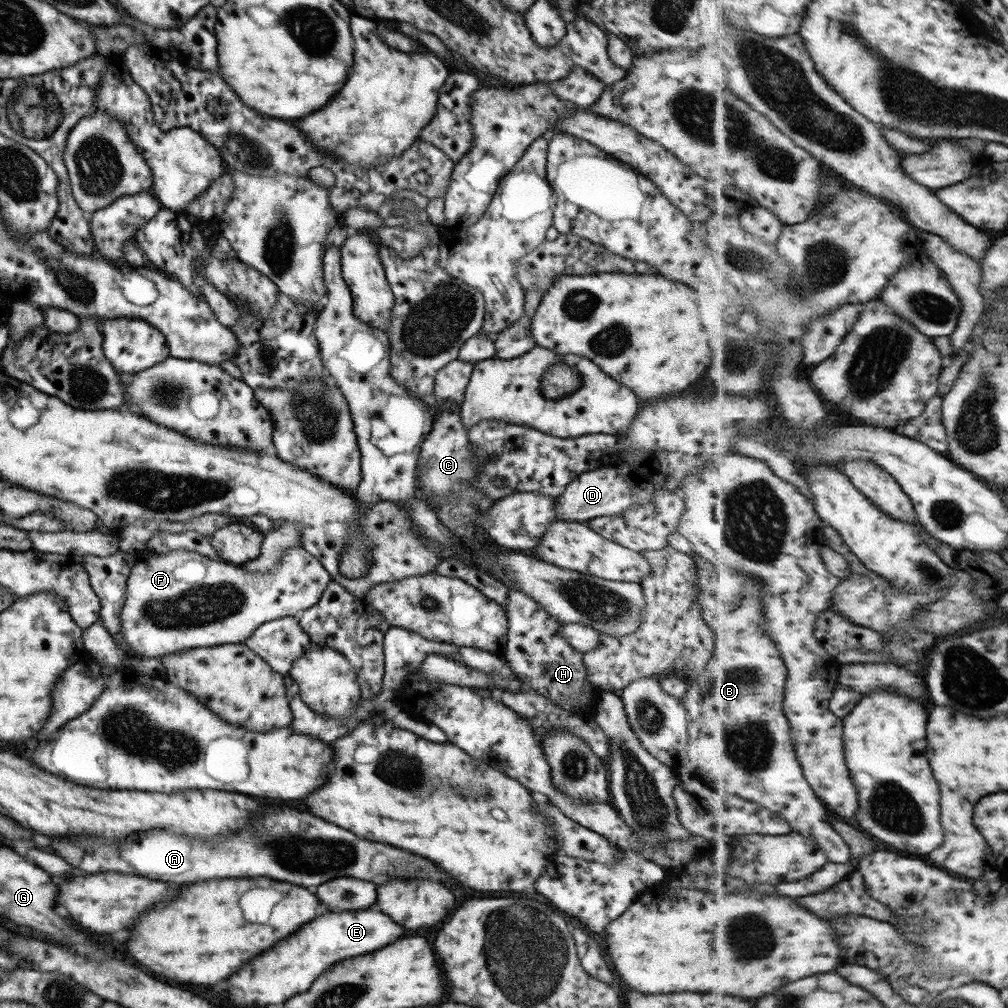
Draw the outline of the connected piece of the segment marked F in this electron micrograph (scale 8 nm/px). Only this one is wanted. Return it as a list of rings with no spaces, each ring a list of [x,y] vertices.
[[[301,546],[284,550],[280,562],[269,573],[247,573],[240,565],[209,560],[192,550],[172,550],[167,554],[143,553],[130,566],[124,603],[119,611],[120,635],[139,658],[162,657],[187,649],[244,643],[264,622],[295,616],[313,606],[330,581],[322,564]]]

